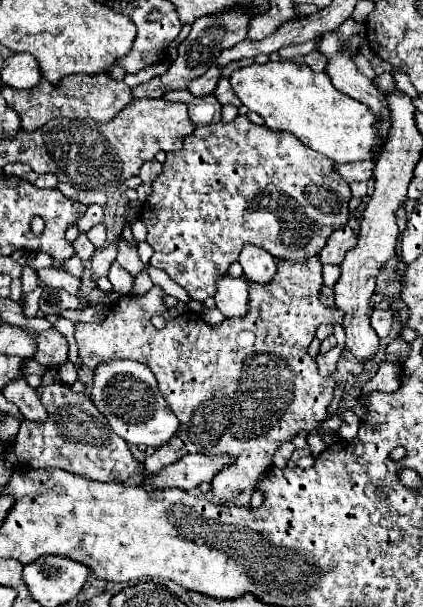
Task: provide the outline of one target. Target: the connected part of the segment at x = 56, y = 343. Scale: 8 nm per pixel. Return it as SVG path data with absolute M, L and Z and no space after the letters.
M54 327L40 333L38 339L38 351L34 355L34 361L38 361L40 365L62 365L68 359L68 341L64 339L64 335L60 331L56 331Z

